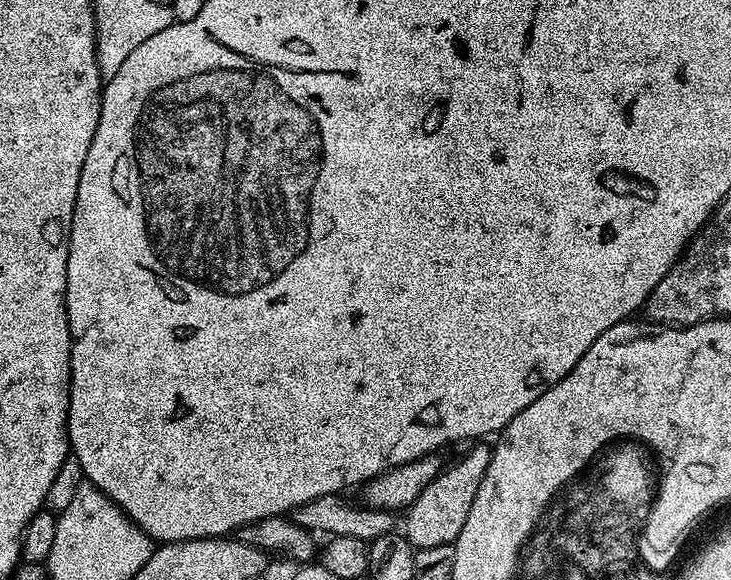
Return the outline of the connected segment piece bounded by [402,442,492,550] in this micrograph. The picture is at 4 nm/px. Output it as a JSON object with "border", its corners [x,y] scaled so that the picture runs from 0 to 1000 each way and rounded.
{"border":[[[651,762],[625,800],[603,810],[592,828],[572,852],[572,859],[557,876],[553,897],[551,922],[557,924],[564,943],[573,948],[594,941],[622,940],[627,921],[632,921],[632,907],[637,907],[637,891],[643,888],[643,872],[648,872],[648,857],[654,852],[654,838],[659,838],[659,824],[665,824],[665,803],[670,803],[673,772],[666,764]]]}

